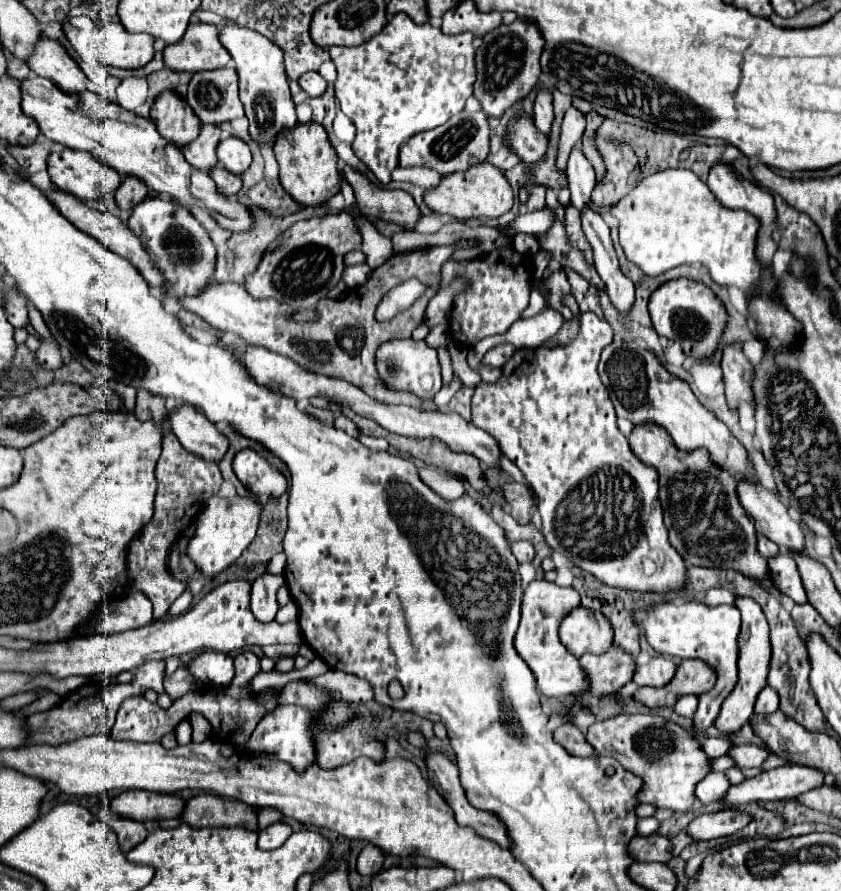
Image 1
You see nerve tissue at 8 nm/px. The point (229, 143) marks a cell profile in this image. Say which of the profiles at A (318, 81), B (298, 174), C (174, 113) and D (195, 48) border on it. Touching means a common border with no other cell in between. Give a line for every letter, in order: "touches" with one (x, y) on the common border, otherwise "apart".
A: apart
B: apart
C: apart
D: apart

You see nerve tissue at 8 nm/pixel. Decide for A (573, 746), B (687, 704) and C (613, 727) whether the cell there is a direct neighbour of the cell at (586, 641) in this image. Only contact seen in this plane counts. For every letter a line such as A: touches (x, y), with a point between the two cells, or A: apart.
A: apart
B: apart
C: apart

